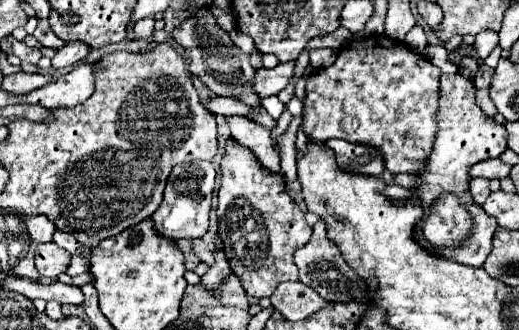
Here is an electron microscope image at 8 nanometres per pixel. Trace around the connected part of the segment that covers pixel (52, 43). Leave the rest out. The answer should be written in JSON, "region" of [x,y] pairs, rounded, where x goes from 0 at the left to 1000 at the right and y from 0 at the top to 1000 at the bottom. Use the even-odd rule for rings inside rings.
{"region":[[[75,67],[67,103],[64,103],[83,139],[94,139],[94,145],[118,145],[118,133],[125,133],[125,124],[114,121],[98,85],[94,85],[94,67]]]}

